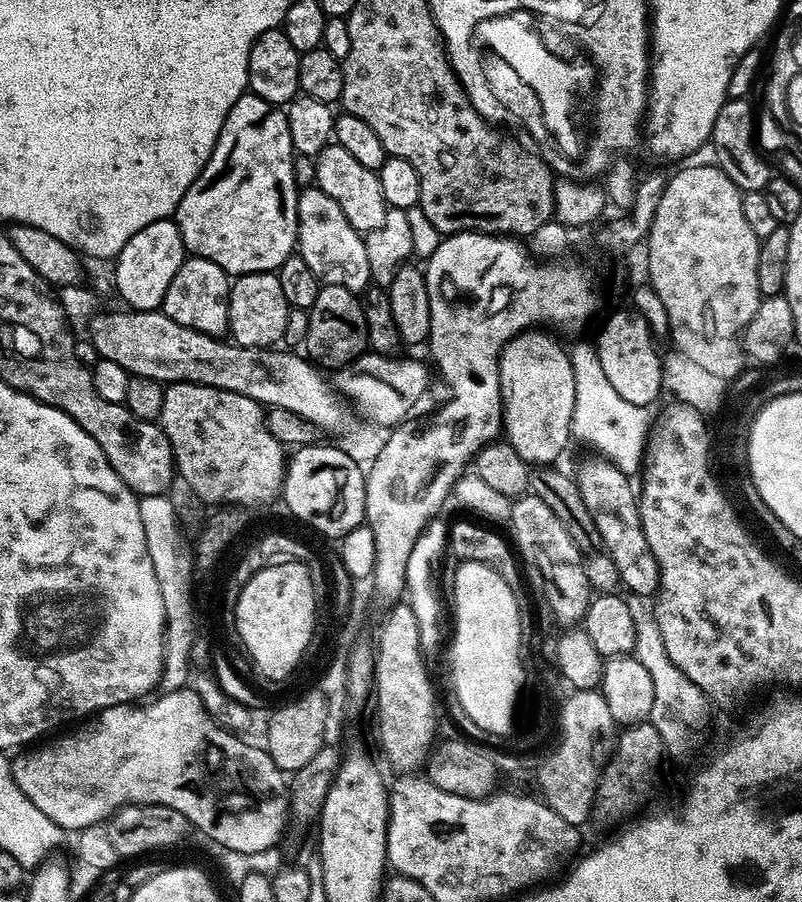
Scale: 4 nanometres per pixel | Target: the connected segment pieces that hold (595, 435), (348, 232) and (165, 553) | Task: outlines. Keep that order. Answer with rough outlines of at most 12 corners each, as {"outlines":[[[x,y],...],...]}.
{"outlines":[[[595,347],[571,357],[571,431],[635,477],[649,409],[610,386]],[[309,186],[294,205],[298,255],[324,284],[371,283],[361,233]],[[167,495],[140,500],[146,550],[156,561],[169,619],[164,692],[189,683],[188,560]]]}

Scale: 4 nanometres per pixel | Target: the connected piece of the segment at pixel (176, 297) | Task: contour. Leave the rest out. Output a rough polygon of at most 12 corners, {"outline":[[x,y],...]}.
{"outline":[[189,255],[162,311],[184,328],[229,335],[232,280]]}

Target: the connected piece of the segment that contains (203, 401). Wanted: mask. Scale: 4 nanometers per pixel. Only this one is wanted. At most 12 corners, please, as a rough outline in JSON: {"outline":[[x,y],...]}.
{"outline":[[172,382],[158,421],[204,504],[281,495],[286,448],[249,396]]}

